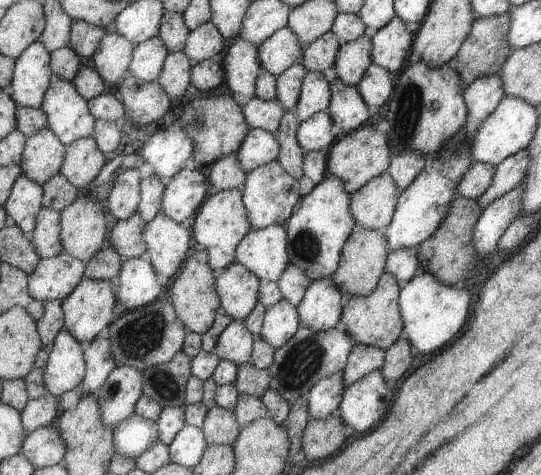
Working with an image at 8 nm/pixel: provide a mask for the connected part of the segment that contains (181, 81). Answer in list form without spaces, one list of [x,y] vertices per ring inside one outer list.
[[[174,51],[167,57],[158,82],[170,97],[184,96],[191,85],[191,71],[194,66],[195,63],[184,51]]]

